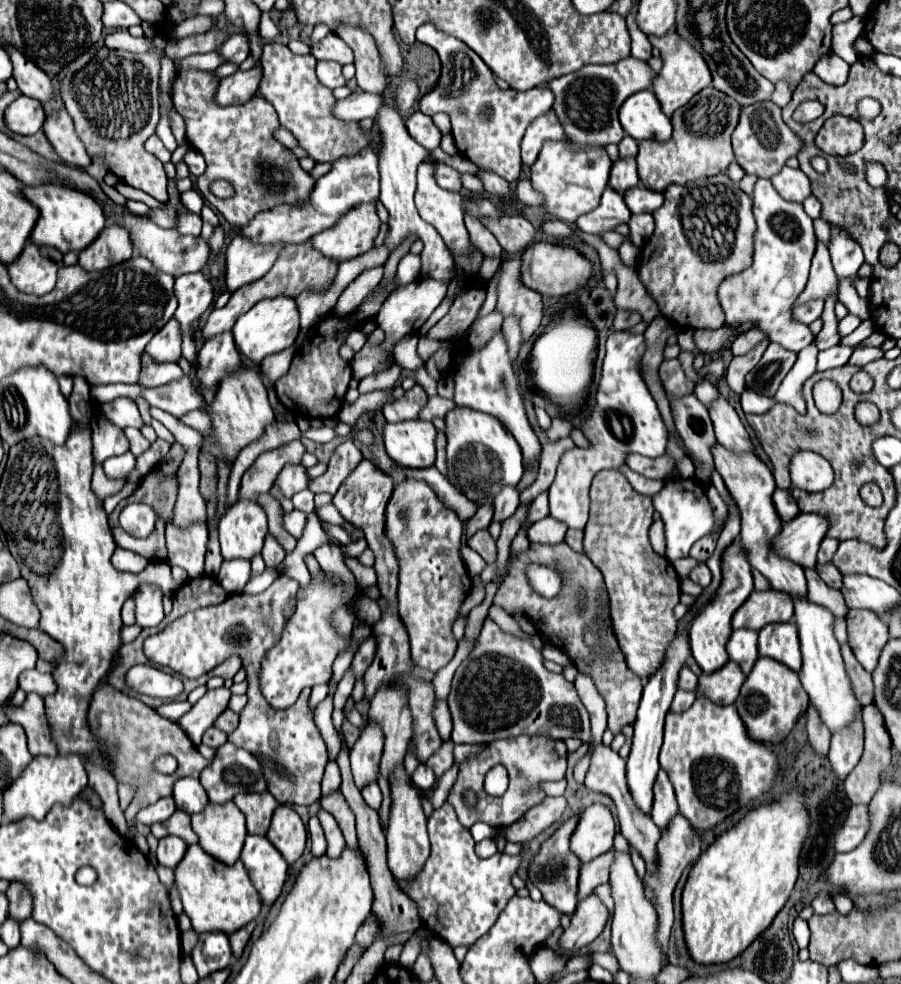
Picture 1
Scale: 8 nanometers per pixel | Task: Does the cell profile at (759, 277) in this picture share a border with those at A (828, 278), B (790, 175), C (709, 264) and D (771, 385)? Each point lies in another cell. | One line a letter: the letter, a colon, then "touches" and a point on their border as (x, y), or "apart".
A: touches (808, 274)
B: touches (781, 195)
C: touches (742, 269)
D: touches (784, 347)

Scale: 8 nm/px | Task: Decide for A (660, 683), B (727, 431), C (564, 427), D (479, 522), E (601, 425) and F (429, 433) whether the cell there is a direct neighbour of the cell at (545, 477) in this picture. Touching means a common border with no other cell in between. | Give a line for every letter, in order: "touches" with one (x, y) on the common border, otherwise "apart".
A: apart
B: apart
C: touches (557, 440)
D: apart
E: touches (557, 466)
F: apart

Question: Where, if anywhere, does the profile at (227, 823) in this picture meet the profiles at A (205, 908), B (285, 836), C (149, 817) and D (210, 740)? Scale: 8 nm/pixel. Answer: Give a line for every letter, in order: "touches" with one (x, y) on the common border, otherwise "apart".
A: touches (216, 857)
B: apart
C: apart
D: apart

